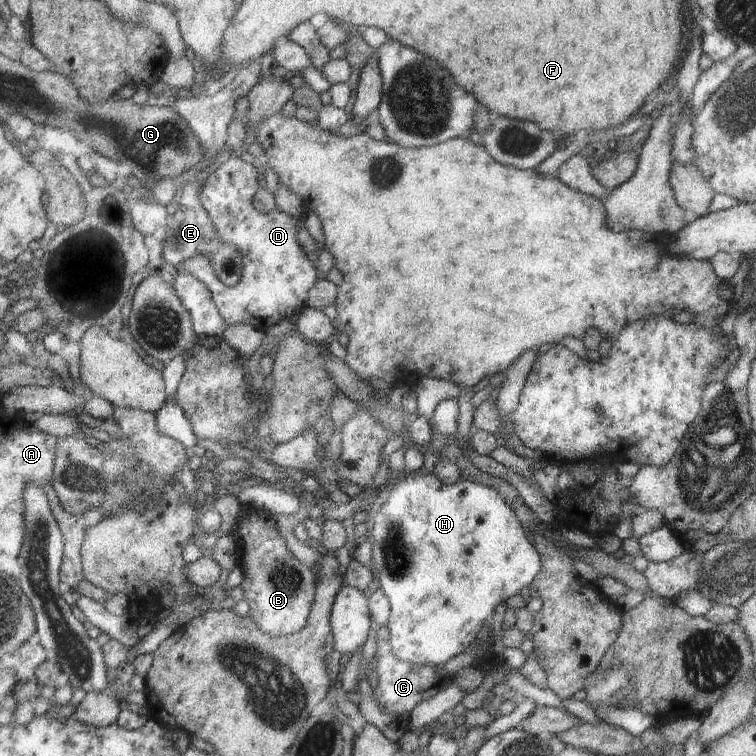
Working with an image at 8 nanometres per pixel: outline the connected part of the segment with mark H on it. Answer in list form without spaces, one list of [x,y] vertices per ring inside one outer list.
[[[411,471],[402,482],[397,482],[393,486],[385,504],[381,506],[381,510],[375,514],[371,522],[369,524],[372,544],[371,568],[375,570],[380,588],[387,594],[392,606],[391,619],[387,627],[392,633],[392,650],[397,659],[417,664],[417,666],[443,665],[471,648],[475,644],[481,628],[485,626],[485,620],[491,618],[495,606],[499,606],[501,602],[509,600],[513,596],[521,595],[525,588],[532,587],[543,567],[543,559],[535,550],[533,542],[527,540],[525,526],[521,522],[521,518],[517,516],[516,509],[512,508],[512,505],[501,496],[501,492],[497,492],[495,488],[485,484],[466,484],[461,481],[456,484],[445,484],[443,480],[439,480],[439,476],[434,471],[427,473]]]

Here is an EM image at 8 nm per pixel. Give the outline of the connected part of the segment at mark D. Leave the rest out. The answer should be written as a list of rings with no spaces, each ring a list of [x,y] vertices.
[[[232,154],[216,171],[211,172],[201,188],[201,202],[215,228],[215,234],[243,254],[245,274],[241,283],[231,288],[225,286],[217,277],[213,260],[207,254],[191,256],[181,271],[207,284],[226,325],[247,322],[264,332],[269,326],[297,311],[300,315],[309,307],[309,290],[319,279],[313,257],[306,254],[301,246],[300,232],[304,227],[301,218],[293,218],[278,209],[265,214],[255,208],[261,171],[259,164],[250,164]]]

